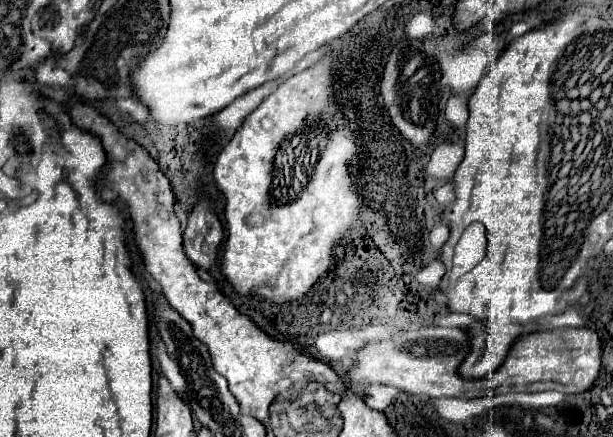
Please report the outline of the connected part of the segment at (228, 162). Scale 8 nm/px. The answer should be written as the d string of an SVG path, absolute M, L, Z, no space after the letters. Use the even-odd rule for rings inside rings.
M325 55L321 61L317 61L303 73L285 81L251 115L247 115L245 123L237 129L231 143L219 153L213 175L215 175L219 189L225 193L225 199L227 199L225 217L227 217L227 227L229 227L229 237L227 237L227 243L223 249L223 265L221 267L223 267L223 275L233 283L233 287L239 295L263 295L265 299L269 299L273 303L283 303L289 299L303 297L311 289L311 285L317 281L317 277L323 271L327 271L329 261L331 261L331 249L337 243L337 239L343 233L347 233L351 229L351 225L359 219L359 197L357 197L353 179L349 177L349 163L355 155L355 137L349 133L347 119L341 115L341 109L337 109L339 105L333 103L335 93L333 93L331 83L333 83L333 59L329 55Z

